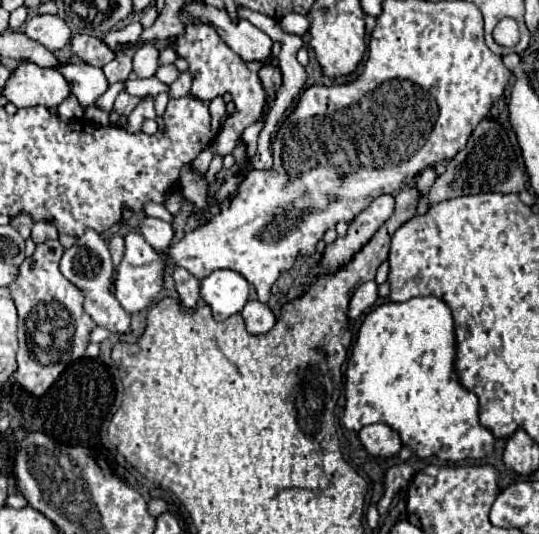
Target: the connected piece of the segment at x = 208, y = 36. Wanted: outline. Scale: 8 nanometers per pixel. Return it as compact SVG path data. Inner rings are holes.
M188 25L186 27L186 35L184 37L176 37L176 51L178 55L182 57L188 57L190 61L190 73L192 73L192 89L190 93L200 99L200 101L212 101L214 97L218 95L224 95L224 93L230 93L232 95L232 101L236 105L236 111L232 117L228 117L226 121L226 127L222 127L218 139L208 147L204 149L196 161L192 163L192 169L196 173L206 173L208 165L210 165L210 157L212 155L228 155L234 151L236 147L236 141L238 137L242 135L242 131L264 117L264 105L266 105L266 91L258 79L256 73L248 71L246 63L220 39L220 35L216 35L216 31L210 27L210 25Z

